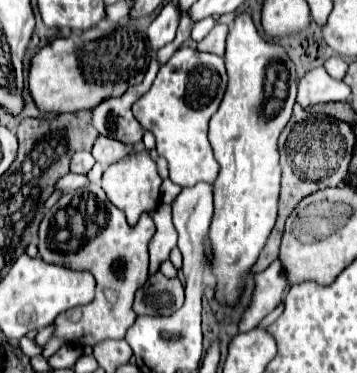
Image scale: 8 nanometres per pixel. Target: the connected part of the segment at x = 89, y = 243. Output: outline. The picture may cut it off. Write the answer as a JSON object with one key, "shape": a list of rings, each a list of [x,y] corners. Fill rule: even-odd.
{"shape":[[[98,184],[64,194],[44,216],[40,224],[38,250],[46,262],[64,264],[76,270],[88,270],[96,278],[96,296],[90,304],[72,308],[54,320],[56,336],[72,344],[96,346],[102,340],[120,340],[134,324],[134,292],[148,278],[148,244],[156,234],[152,214],[142,214],[138,224],[130,226],[120,208],[114,208]]]}

